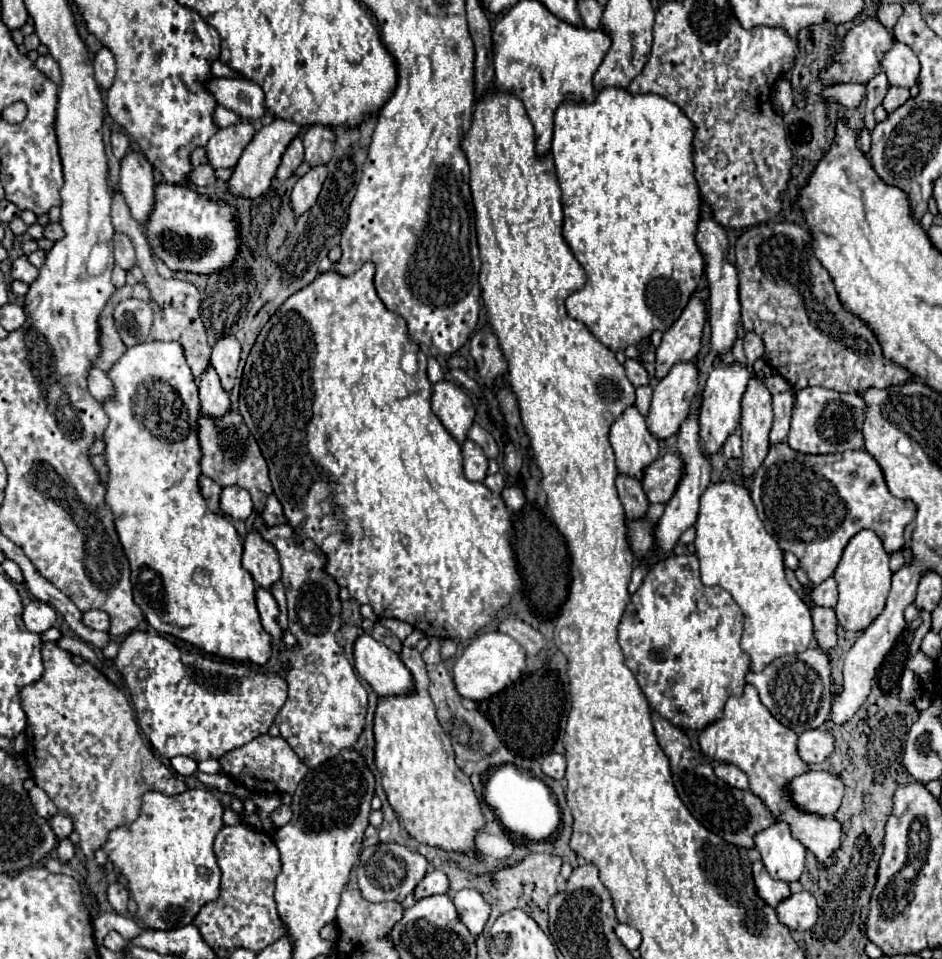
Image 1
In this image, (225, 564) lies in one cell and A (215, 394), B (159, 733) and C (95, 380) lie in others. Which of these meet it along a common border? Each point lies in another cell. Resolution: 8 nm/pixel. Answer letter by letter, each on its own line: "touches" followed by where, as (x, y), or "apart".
A: touches (198, 396)
B: touches (231, 659)
C: touches (113, 388)

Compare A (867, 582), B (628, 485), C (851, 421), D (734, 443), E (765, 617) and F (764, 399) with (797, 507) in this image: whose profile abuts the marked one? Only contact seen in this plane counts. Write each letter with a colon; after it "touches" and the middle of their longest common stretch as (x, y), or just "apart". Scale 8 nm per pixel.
A: touches (853, 536)
B: apart
C: touches (821, 454)
D: apart
E: touches (763, 524)
F: touches (763, 460)

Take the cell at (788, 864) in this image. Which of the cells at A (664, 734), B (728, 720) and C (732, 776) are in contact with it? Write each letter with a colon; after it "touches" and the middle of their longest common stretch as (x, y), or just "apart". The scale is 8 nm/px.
A: touches (760, 831)
B: touches (792, 835)
C: apart

